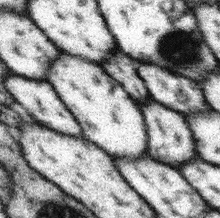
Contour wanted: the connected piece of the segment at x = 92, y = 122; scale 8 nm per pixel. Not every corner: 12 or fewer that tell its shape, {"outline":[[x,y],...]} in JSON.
{"outline":[[60,50],[47,71],[83,135],[148,156],[140,105],[102,66]]}

